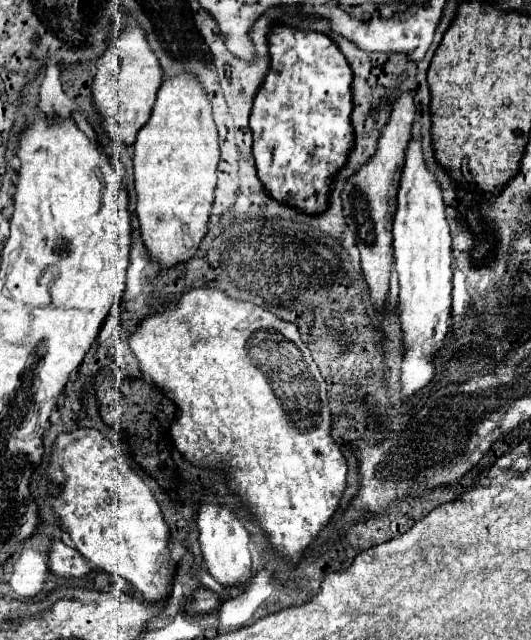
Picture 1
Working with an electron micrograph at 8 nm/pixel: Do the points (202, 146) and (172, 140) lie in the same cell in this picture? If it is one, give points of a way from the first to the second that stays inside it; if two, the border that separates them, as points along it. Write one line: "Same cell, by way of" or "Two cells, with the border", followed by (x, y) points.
Same cell, by way of (193, 141)

